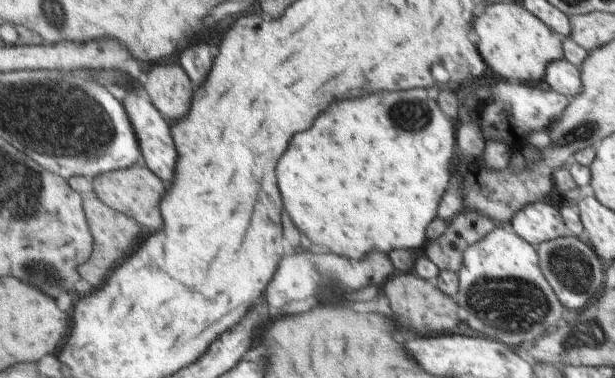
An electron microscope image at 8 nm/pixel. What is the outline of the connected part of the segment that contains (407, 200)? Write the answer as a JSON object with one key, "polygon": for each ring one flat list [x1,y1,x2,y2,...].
{"polygon":[[426,89,380,91,380,93,372,93,368,97,346,99,346,101,336,103,336,107,330,107,324,115,320,115,320,119,316,119,316,123,310,131,296,135,296,139,292,139,292,147,288,149,288,155,284,155,284,159,280,159,278,179,280,179,280,189,282,189,282,195,284,195,284,205,290,213,290,217,294,219,294,223,298,225,298,229,304,235,308,235,316,245,322,243,324,247,330,247,338,255,348,255,352,259,362,259,372,249,388,253,390,249,411,251,411,249,418,249,422,245,426,227,434,219,438,202,446,191,448,183,450,183,452,159,454,159,454,129,452,129,452,123,442,115,438,105,428,97]]}

